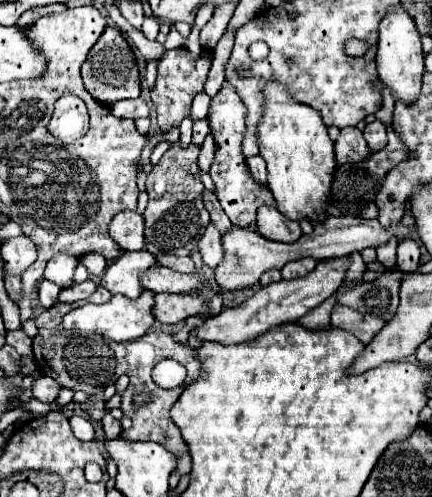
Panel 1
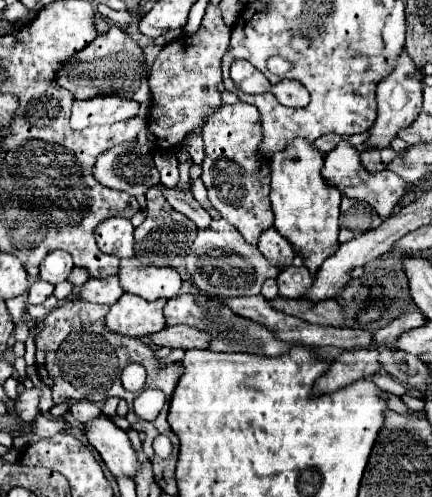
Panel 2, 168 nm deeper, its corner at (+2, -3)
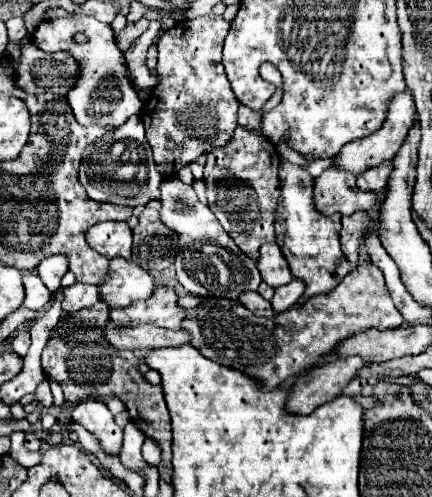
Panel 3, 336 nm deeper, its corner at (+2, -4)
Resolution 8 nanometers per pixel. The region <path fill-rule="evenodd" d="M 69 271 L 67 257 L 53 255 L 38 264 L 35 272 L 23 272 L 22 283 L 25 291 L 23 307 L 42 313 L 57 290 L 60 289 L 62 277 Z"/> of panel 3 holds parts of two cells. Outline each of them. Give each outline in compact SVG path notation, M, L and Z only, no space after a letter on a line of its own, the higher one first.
M53 255L46 257L38 264L37 275L42 279L50 293L57 294L60 289L62 277L69 271L67 257L64 255Z
M23 272L22 283L25 291L23 307L42 313L49 304L53 294L47 290L37 272Z

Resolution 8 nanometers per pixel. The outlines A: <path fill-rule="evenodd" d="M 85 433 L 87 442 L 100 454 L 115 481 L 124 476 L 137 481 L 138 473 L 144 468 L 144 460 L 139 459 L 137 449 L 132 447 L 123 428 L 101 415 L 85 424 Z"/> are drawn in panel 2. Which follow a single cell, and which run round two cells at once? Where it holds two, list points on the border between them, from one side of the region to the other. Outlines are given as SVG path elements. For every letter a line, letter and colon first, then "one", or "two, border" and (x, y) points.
A: one

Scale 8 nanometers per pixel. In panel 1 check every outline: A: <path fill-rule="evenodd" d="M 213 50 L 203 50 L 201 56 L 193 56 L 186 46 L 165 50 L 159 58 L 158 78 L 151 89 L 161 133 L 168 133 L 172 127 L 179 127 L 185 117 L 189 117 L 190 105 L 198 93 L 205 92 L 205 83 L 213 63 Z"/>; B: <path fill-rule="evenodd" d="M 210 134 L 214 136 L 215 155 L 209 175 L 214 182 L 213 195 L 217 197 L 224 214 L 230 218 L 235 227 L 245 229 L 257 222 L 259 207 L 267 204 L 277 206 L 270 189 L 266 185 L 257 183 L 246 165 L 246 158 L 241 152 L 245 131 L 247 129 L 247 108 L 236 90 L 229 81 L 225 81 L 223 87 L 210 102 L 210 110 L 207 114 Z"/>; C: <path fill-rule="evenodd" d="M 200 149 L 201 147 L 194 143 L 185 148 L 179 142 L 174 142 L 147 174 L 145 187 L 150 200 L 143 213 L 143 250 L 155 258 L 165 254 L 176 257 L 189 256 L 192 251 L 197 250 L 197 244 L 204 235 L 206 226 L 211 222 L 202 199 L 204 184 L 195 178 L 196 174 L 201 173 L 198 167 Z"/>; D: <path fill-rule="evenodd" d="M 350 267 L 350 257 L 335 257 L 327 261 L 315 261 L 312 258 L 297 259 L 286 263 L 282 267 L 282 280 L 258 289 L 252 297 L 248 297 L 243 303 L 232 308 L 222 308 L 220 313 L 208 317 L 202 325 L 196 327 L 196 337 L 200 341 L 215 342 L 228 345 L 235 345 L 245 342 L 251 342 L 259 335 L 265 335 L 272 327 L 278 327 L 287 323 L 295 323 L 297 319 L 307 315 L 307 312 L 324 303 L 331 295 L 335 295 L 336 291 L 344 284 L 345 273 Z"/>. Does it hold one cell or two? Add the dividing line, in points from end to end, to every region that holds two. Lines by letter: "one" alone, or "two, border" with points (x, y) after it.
A: one
B: one
C: one
D: two, border (317, 262), (312, 270), (303, 276), (282, 280)

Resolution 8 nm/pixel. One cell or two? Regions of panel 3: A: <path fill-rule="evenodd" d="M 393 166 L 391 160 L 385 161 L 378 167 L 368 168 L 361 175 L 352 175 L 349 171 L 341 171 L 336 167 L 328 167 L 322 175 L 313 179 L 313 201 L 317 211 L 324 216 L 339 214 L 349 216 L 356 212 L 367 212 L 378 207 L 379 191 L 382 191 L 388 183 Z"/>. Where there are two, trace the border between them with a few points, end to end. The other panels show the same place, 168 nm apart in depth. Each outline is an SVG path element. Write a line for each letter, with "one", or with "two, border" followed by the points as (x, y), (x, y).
A: two, border (357, 176), (355, 178), (355, 185), (360, 190), (377, 192)

